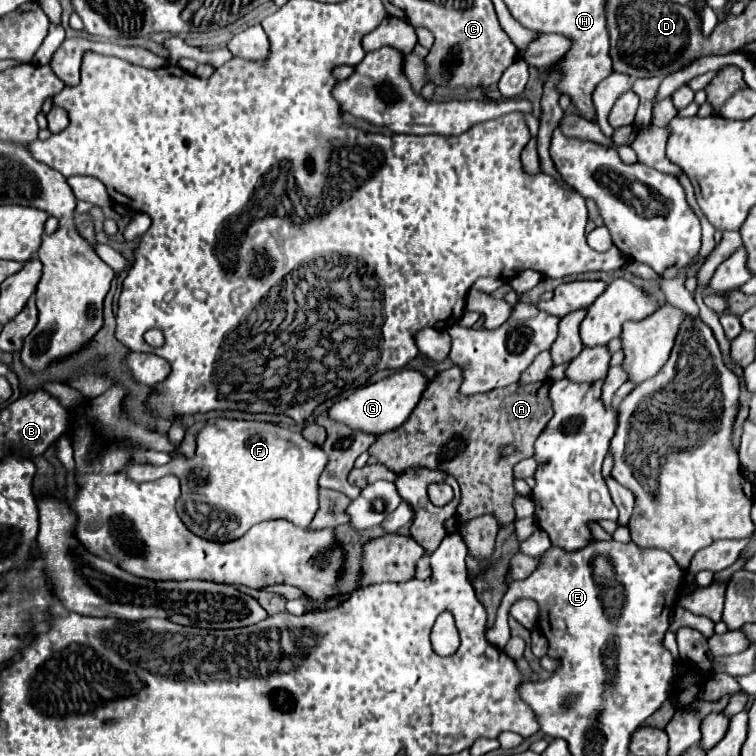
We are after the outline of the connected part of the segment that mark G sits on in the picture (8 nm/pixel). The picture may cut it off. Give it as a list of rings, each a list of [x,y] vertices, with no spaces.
[[[399,370],[399,372],[379,380],[379,382],[373,382],[369,386],[359,388],[349,398],[335,402],[329,410],[329,416],[333,420],[347,424],[349,428],[359,428],[359,430],[365,430],[365,432],[383,434],[383,432],[389,432],[393,428],[399,428],[409,418],[409,414],[413,412],[413,408],[421,400],[427,384],[429,384],[429,378],[423,372]]]

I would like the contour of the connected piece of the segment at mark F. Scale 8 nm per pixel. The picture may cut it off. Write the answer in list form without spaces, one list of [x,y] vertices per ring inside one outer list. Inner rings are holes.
[[[217,418],[209,420],[195,436],[197,440],[197,452],[195,458],[175,458],[175,444],[169,442],[167,434],[153,432],[141,424],[133,424],[139,428],[137,438],[145,440],[151,444],[151,448],[159,448],[169,452],[173,458],[165,466],[157,466],[153,474],[153,466],[131,466],[129,476],[135,482],[149,482],[155,478],[161,478],[165,474],[175,474],[181,480],[181,496],[177,502],[177,514],[183,520],[183,524],[197,536],[213,542],[229,542],[241,538],[251,526],[265,522],[265,520],[291,520],[295,526],[307,528],[309,522],[313,520],[315,512],[319,510],[319,476],[327,466],[327,454],[307,442],[301,432],[289,430],[277,424],[269,422],[249,422],[249,420],[227,420],[227,418]]]

